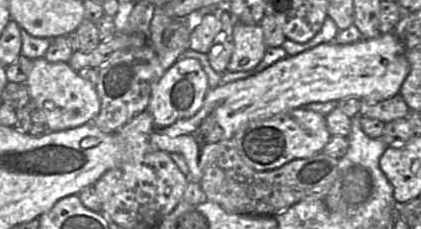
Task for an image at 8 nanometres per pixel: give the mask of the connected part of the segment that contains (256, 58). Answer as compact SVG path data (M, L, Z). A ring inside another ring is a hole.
M236 22L233 35L235 47L227 70L239 72L254 69L264 58L268 48L261 25Z

